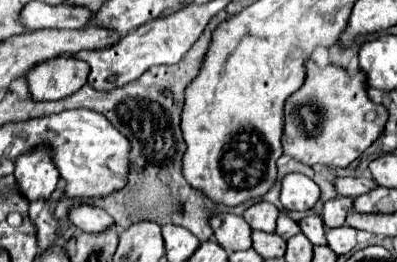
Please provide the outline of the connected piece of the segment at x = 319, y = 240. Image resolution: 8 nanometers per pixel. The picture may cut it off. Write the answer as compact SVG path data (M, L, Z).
M309 215L299 221L301 233L313 243L313 245L325 245L325 225L319 215Z

